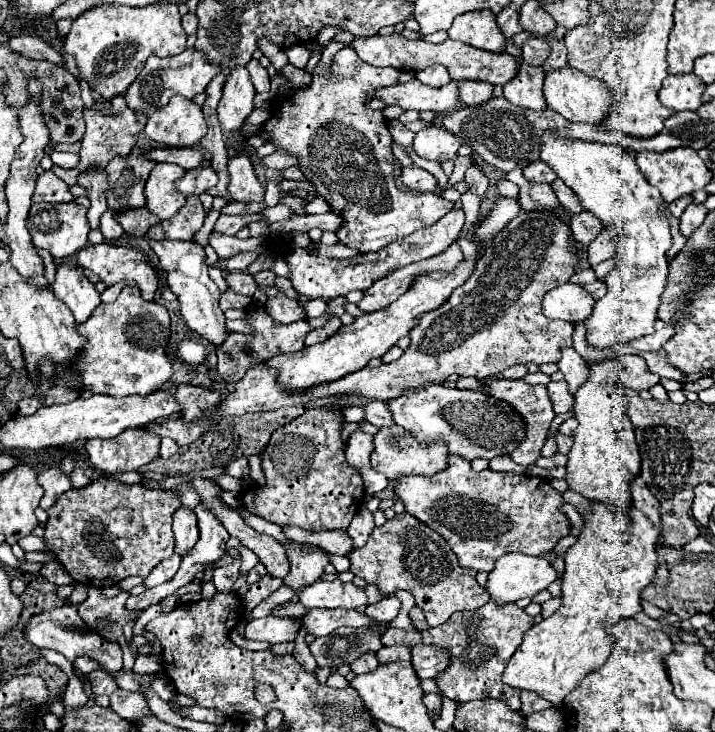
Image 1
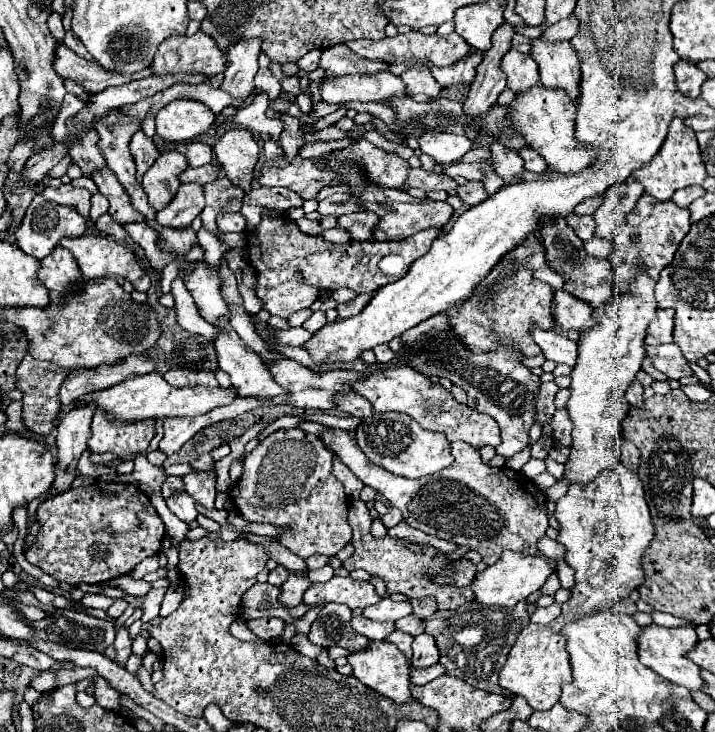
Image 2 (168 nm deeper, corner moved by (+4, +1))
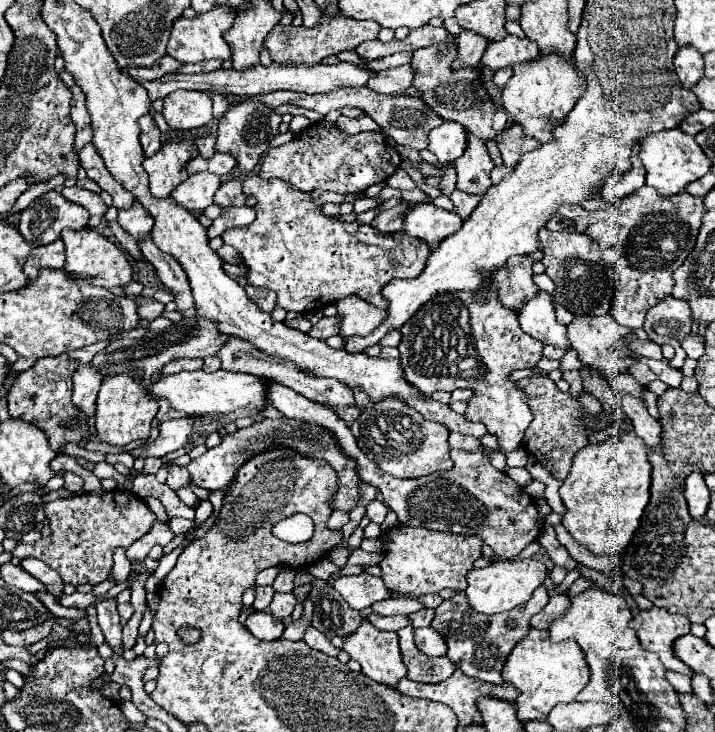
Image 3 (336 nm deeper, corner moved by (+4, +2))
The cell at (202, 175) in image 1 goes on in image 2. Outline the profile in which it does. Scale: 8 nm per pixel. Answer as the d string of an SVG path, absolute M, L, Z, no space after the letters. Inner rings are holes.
M205 164L205 166L201 166L201 168L187 168L187 170L179 176L179 180L181 180L183 184L187 184L187 182L207 184L207 182L213 182L217 176L219 176L219 168L217 168L215 164Z

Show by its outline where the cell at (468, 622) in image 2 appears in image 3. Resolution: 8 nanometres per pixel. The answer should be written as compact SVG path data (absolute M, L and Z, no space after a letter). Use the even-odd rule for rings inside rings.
M541 585L533 597L519 607L513 607L509 611L497 613L497 615L485 615L467 603L467 597L463 591L459 591L453 599L443 601L435 609L435 619L431 621L431 627L445 639L447 643L447 657L453 661L457 669L461 669L465 675L501 685L501 669L507 661L507 655L513 651L513 647L527 635L529 631L529 621L535 613L539 613L549 601L545 585Z

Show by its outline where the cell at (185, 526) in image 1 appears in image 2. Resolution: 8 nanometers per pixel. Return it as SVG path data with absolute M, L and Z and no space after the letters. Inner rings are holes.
M185 490L175 492L173 496L169 496L167 498L167 506L183 522L191 522L191 520L197 518L195 502L193 502L193 498L189 498L189 494L185 494Z

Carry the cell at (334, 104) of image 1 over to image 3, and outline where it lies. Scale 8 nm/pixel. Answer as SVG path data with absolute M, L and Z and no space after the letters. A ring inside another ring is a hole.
M433 203L409 205L403 217L403 233L419 237L429 245L437 245L447 235L455 233L463 225L455 211L435 207Z

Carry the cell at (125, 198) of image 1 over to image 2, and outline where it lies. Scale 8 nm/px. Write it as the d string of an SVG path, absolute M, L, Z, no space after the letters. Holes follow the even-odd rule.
M137 130L131 138L131 152L137 164L137 180L143 178L143 174L153 166L153 162L159 158L159 150L153 144L153 138L147 138L143 130Z

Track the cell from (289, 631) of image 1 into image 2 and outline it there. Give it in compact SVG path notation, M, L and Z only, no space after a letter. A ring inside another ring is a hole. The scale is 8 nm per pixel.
M263 616L263 618L255 618L255 620L247 620L247 628L259 638L259 640L275 640L281 630L285 628L285 622L279 618L271 618L271 616Z

